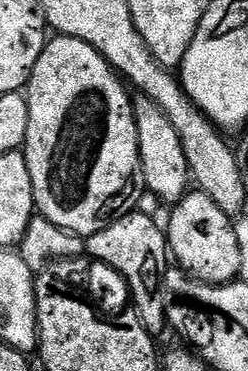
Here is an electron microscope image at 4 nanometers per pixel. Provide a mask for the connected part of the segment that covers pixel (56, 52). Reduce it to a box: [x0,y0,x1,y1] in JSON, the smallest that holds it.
[24,35,140,239]

